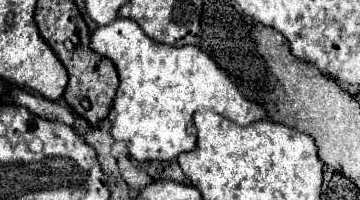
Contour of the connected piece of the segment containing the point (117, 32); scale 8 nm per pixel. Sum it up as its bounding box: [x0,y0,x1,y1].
[91,17,265,163]

